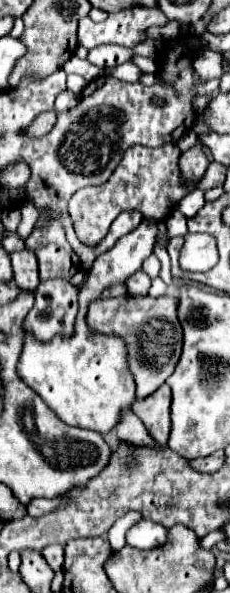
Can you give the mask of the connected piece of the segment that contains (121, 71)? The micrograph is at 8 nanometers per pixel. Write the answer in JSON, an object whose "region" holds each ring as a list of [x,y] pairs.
{"region":[[[125,62],[125,64],[117,66],[117,68],[111,68],[111,70],[109,70],[109,74],[111,74],[113,78],[117,78],[117,80],[137,82],[137,80],[139,80],[139,76],[141,76],[141,70],[139,70],[133,62]]]}

